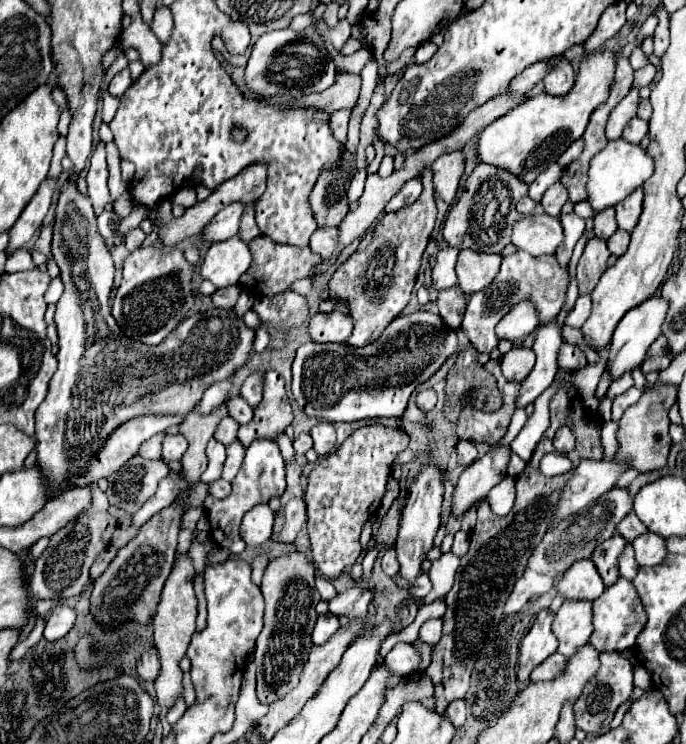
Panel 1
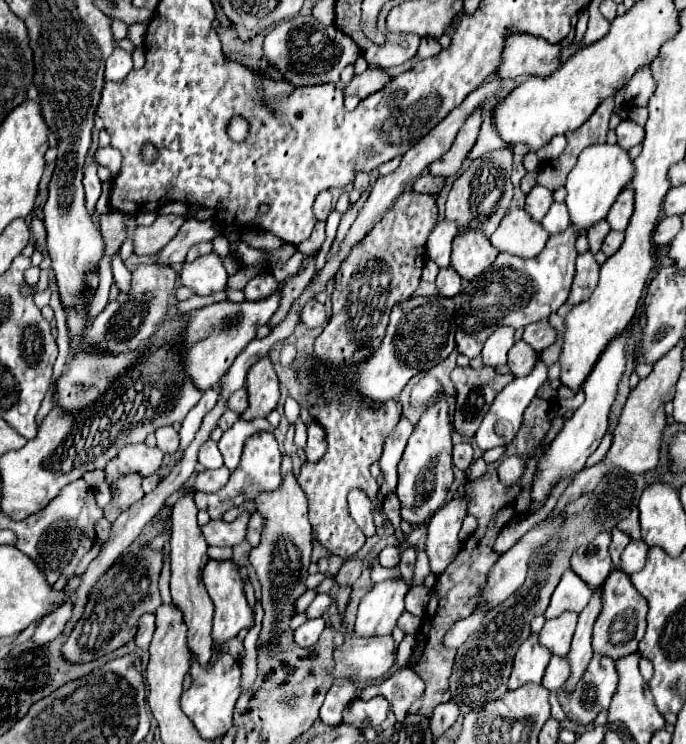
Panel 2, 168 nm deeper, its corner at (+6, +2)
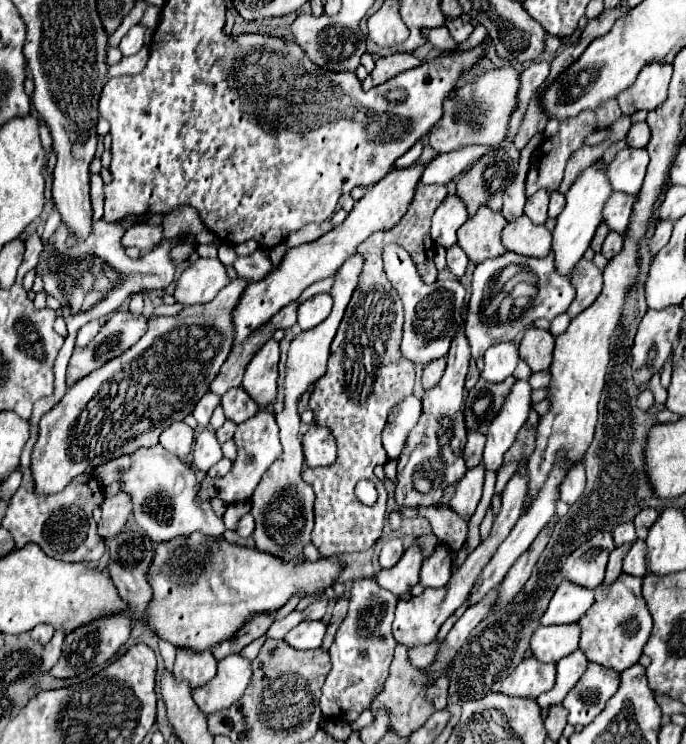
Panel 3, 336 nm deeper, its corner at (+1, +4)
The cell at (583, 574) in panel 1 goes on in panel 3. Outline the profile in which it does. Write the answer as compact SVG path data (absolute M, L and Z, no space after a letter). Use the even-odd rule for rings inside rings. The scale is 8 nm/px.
M565 580L553 594L541 624L571 624L577 622L595 602L595 592Z

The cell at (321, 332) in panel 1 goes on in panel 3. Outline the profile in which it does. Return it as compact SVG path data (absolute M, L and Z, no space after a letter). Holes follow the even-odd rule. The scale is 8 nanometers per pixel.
M317 294L299 306L299 326L301 330L311 330L321 324L331 312L333 300L329 294Z

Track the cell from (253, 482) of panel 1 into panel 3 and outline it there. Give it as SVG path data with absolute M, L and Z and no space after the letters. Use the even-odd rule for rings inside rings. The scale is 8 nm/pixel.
M259 410L253 418L245 420L243 424L237 426L235 432L235 444L237 444L237 458L233 462L233 468L227 476L223 478L209 478L205 476L201 482L201 488L197 492L197 498L201 502L211 500L211 498L221 498L225 504L235 504L235 502L243 502L249 500L257 482L261 480L261 476L269 470L269 466L281 456L281 444L279 444L279 428L275 422L275 416L269 414L267 410Z

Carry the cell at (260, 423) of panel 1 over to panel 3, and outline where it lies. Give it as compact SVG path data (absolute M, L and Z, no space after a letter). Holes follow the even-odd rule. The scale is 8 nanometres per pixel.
M271 338L247 366L243 388L257 402L259 408L267 408L277 398L277 362L279 342Z

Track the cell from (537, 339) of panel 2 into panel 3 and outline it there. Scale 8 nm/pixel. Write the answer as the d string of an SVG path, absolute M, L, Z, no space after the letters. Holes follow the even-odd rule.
M565 312L556 316L550 324L549 332L553 334L553 336L559 336L563 330L566 330L569 326L570 318L568 314Z

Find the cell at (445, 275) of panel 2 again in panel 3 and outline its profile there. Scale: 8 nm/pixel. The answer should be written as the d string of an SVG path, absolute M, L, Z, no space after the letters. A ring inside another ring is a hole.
M453 246L453 248L447 250L447 270L449 270L453 276L457 276L457 280L463 278L465 268L467 268L467 262L469 262L469 260L467 260L465 252L461 252L459 246Z

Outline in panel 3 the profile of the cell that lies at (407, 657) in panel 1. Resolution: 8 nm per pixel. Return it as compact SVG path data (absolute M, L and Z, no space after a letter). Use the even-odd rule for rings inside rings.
M361 578L353 582L349 614L339 626L335 642L329 648L333 668L323 684L323 696L319 700L325 716L341 722L353 722L363 710L371 708L379 688L389 678L389 666L393 660L393 650L397 646L391 634L395 604L397 596L385 592L383 588L377 588L375 580Z

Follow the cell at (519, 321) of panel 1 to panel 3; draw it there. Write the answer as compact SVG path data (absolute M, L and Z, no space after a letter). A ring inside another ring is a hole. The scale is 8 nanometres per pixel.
M513 340L491 346L483 358L485 358L485 368L483 368L481 376L489 382L505 380L507 376L511 376L515 372L517 362L519 362L517 346Z

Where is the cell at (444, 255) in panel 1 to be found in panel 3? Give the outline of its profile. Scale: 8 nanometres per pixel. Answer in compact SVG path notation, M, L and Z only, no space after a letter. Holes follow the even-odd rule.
M447 196L445 202L437 208L433 214L433 224L431 224L431 238L435 244L443 248L451 248L457 244L457 230L459 226L465 224L467 220L467 210L465 204L457 196Z

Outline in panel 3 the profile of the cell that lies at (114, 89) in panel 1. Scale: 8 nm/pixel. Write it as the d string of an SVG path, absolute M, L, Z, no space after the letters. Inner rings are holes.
M133 26L125 36L123 36L123 40L121 40L121 44L119 44L119 50L121 50L121 54L127 58L127 56L133 56L133 54L137 54L139 50L141 50L141 46L143 46L143 32L145 32L145 28L143 26Z

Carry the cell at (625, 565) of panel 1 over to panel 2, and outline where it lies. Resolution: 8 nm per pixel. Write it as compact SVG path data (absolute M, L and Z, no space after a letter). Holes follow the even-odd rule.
M614 528L612 530L612 542L610 542L610 556L612 556L612 562L614 562L614 568L618 568L620 566L620 554L622 554L622 550L628 546L628 542L630 542L630 538L628 538L628 534L624 534L622 530L618 530L618 528Z

